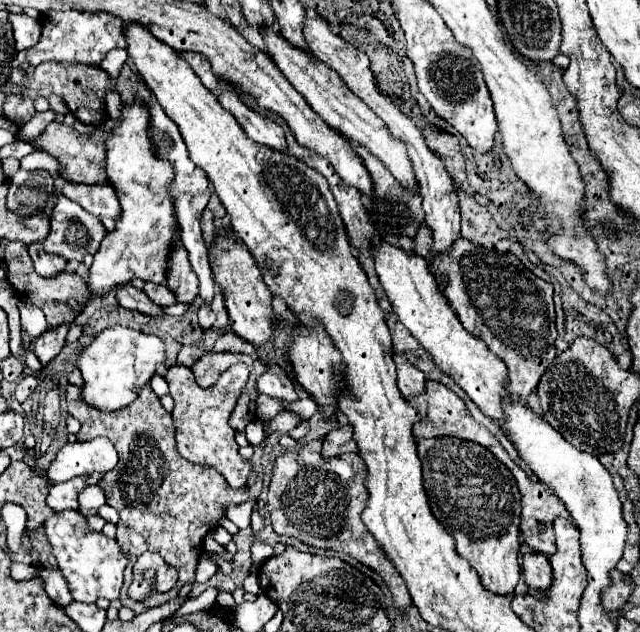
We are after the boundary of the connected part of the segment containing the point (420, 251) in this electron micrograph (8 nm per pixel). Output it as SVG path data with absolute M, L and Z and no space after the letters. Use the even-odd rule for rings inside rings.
M423 225L423 227L419 229L419 233L417 233L417 237L413 239L413 243L415 243L417 255L427 257L427 251L429 251L429 247L431 247L431 231L429 231L427 225Z

